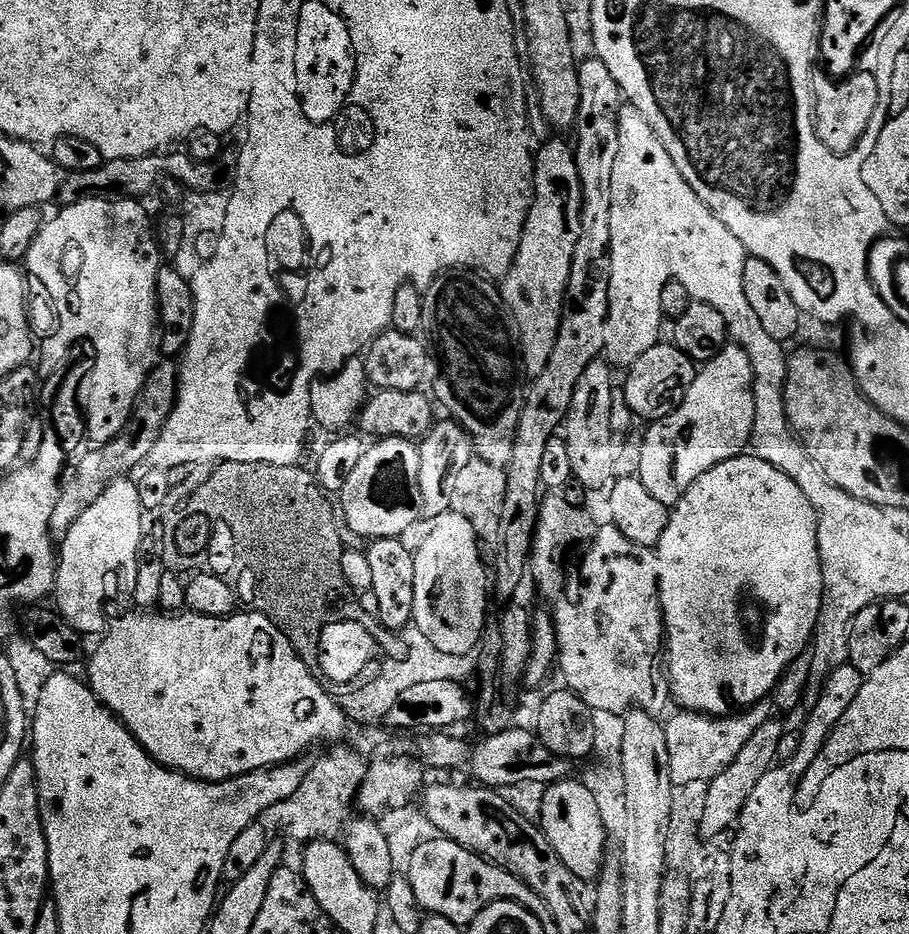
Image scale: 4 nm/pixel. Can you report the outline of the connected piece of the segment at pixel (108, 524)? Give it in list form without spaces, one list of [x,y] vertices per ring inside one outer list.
[[[132,478],[113,480],[102,498],[78,517],[58,544],[55,607],[69,626],[88,638],[107,633],[110,620],[104,617],[104,611],[111,600],[128,602],[135,594],[146,510],[140,501],[137,481],[128,479]]]

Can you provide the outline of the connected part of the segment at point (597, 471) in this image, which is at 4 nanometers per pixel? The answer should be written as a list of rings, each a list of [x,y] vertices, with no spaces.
[[[601,358],[582,372],[582,377],[574,388],[574,396],[564,423],[564,446],[570,456],[573,479],[592,492],[604,486],[609,487],[615,479],[612,456],[617,447],[612,436],[614,390],[611,370],[613,371],[611,365]]]

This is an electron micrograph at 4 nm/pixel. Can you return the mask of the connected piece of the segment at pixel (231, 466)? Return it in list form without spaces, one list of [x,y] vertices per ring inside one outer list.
[[[226,460],[217,463],[206,485],[208,499],[202,505],[202,511],[211,518],[225,518],[236,538],[237,554],[232,568],[237,572],[234,584],[239,603],[245,609],[270,618],[275,628],[286,635],[310,670],[311,676],[323,681],[325,677],[319,654],[324,628],[327,624],[343,620],[363,621],[365,616],[360,609],[357,594],[342,572],[346,543],[340,537],[342,524],[337,509],[332,509],[328,501],[331,500],[329,493],[320,487],[320,481],[315,475],[309,469],[307,472],[300,467],[299,463],[271,464],[254,460]]]

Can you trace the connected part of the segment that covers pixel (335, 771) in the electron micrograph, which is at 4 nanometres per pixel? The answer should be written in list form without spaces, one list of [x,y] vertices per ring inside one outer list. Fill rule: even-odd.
[[[346,748],[344,752],[338,752],[316,766],[314,764],[292,799],[277,805],[274,814],[286,822],[286,836],[297,850],[317,836],[331,840],[338,838],[338,832],[343,831],[348,820],[346,811],[355,803],[368,769],[365,757]]]

